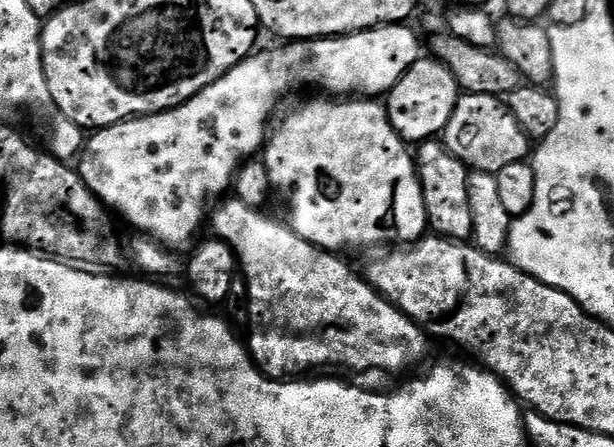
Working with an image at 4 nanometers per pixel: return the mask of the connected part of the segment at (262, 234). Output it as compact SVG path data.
M236 196L230 197L230 202L222 201L217 211L212 211L211 222L213 218L212 232L218 239L225 242L226 245L236 254L236 265L239 267L240 273L244 275L247 284L247 292L250 300L250 318L247 325L247 349L250 358L253 359L257 369L265 375L266 378L274 380L285 380L290 376L301 376L304 370L313 370L316 366L346 366L349 370L390 370L391 373L397 374L400 370L409 370L412 366L417 366L425 358L425 353L429 350L430 335L426 333L422 327L418 326L413 319L408 318L399 307L376 290L371 283L368 282L360 273L357 274L344 262L344 257L338 256L336 253L323 250L321 247L311 244L307 240L303 240L303 236L299 236L293 231L292 226L281 222L277 218L268 218L264 213L264 209L248 206L243 204Z

